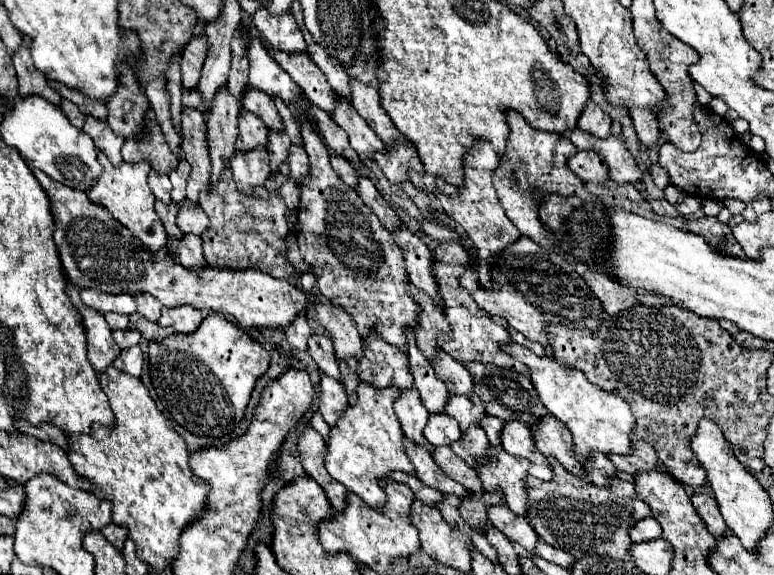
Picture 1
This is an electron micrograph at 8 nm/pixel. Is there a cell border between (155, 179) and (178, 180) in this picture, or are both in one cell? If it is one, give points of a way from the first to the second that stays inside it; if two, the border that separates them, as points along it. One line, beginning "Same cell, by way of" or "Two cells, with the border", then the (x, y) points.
Two cells, with the border (169, 175), (170, 182), (172, 183), (171, 197), (173, 198), (174, 204)

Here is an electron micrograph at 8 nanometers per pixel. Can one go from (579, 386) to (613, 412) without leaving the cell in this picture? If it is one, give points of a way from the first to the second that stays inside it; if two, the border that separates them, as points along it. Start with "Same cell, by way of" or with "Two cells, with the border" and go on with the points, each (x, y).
Same cell, by way of (592, 407)

